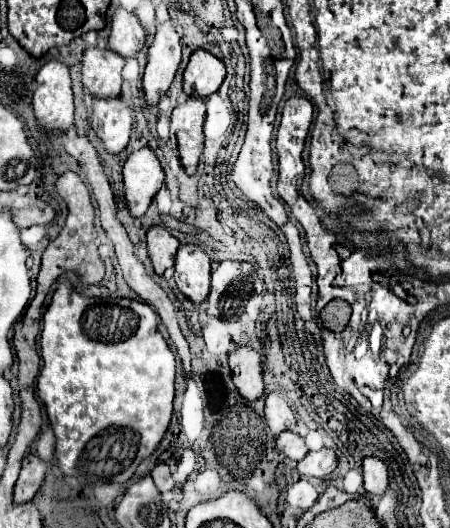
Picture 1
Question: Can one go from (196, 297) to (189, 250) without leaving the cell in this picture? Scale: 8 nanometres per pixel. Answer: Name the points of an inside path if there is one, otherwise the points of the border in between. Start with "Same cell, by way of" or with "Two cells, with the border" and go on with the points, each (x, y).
Same cell, by way of (184, 251)

